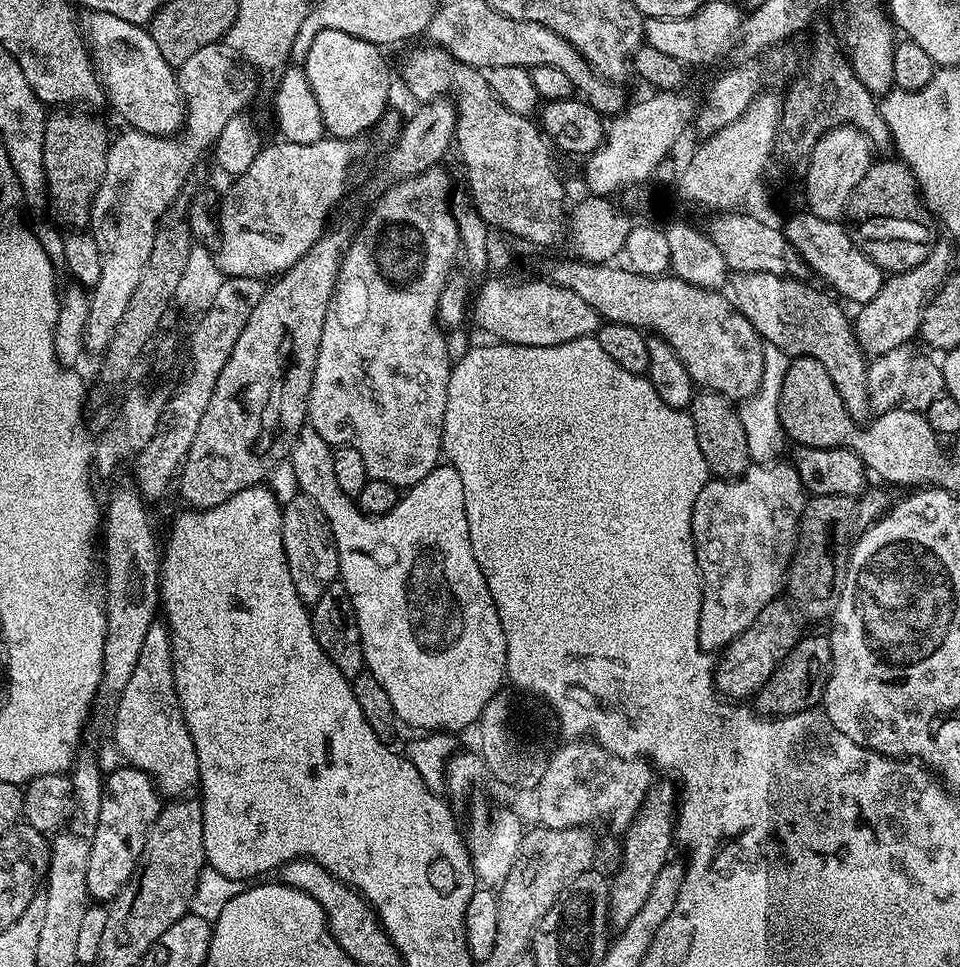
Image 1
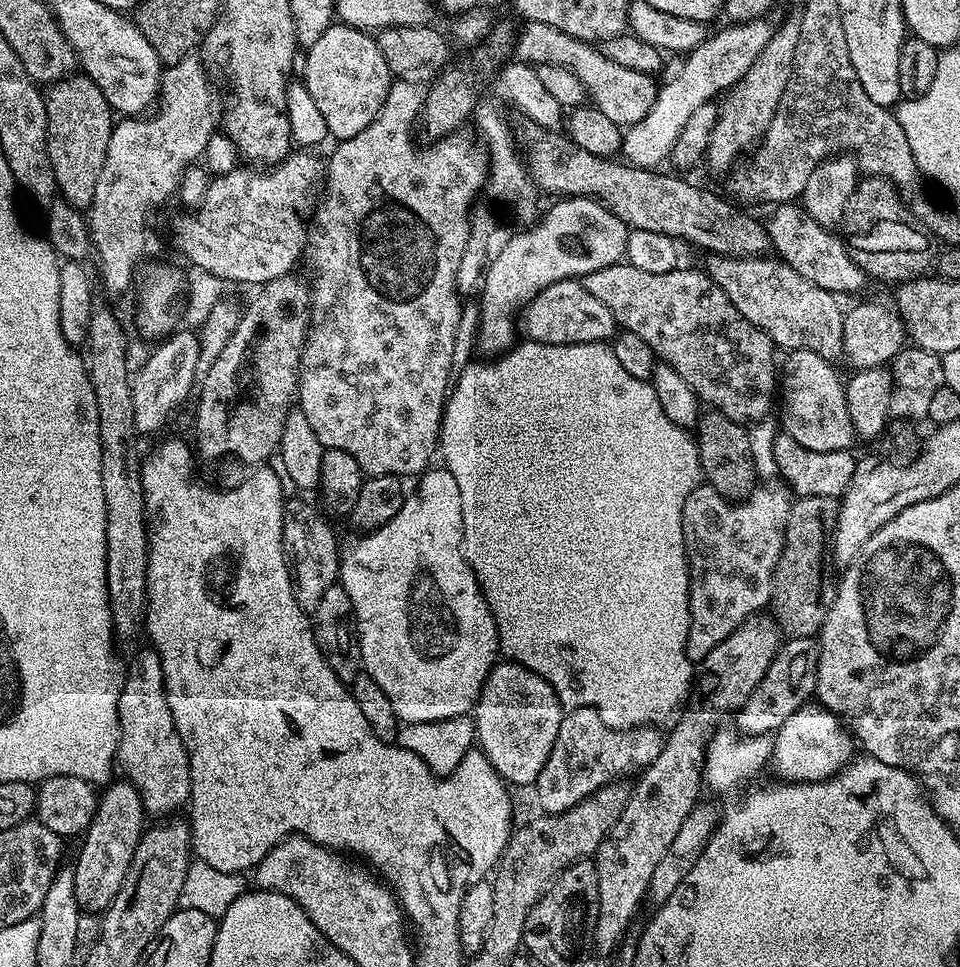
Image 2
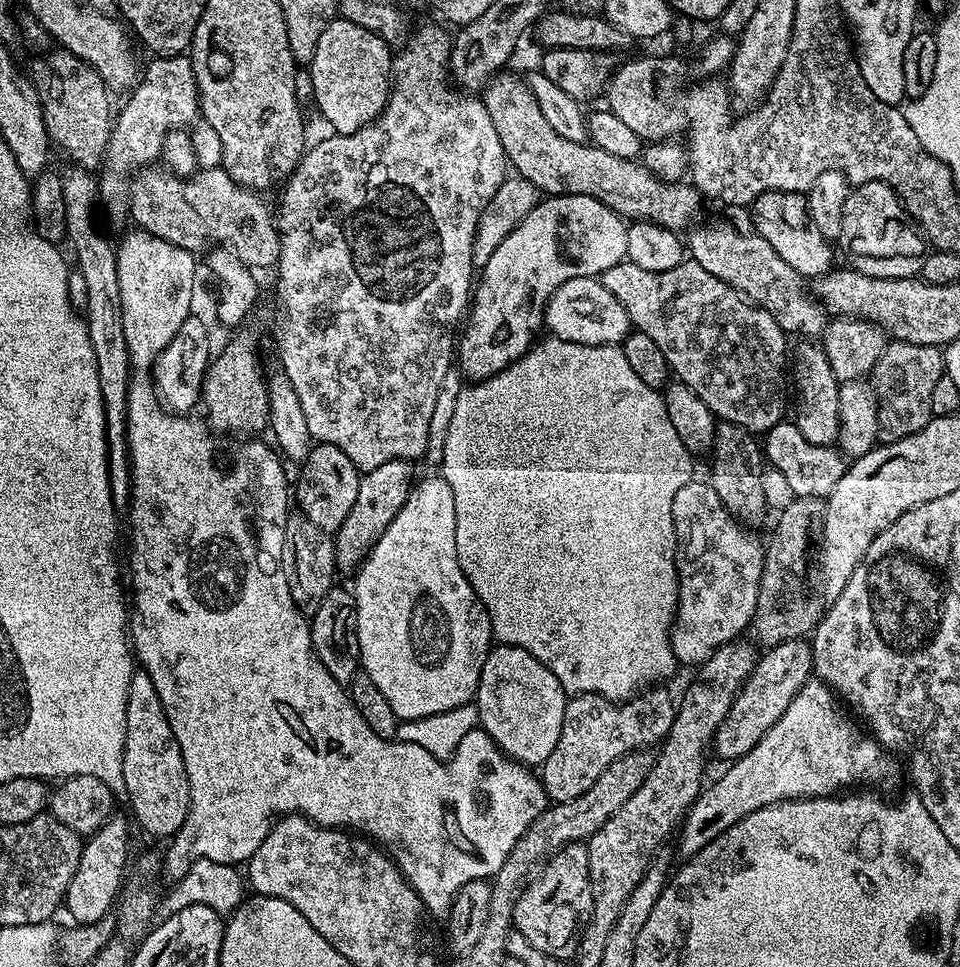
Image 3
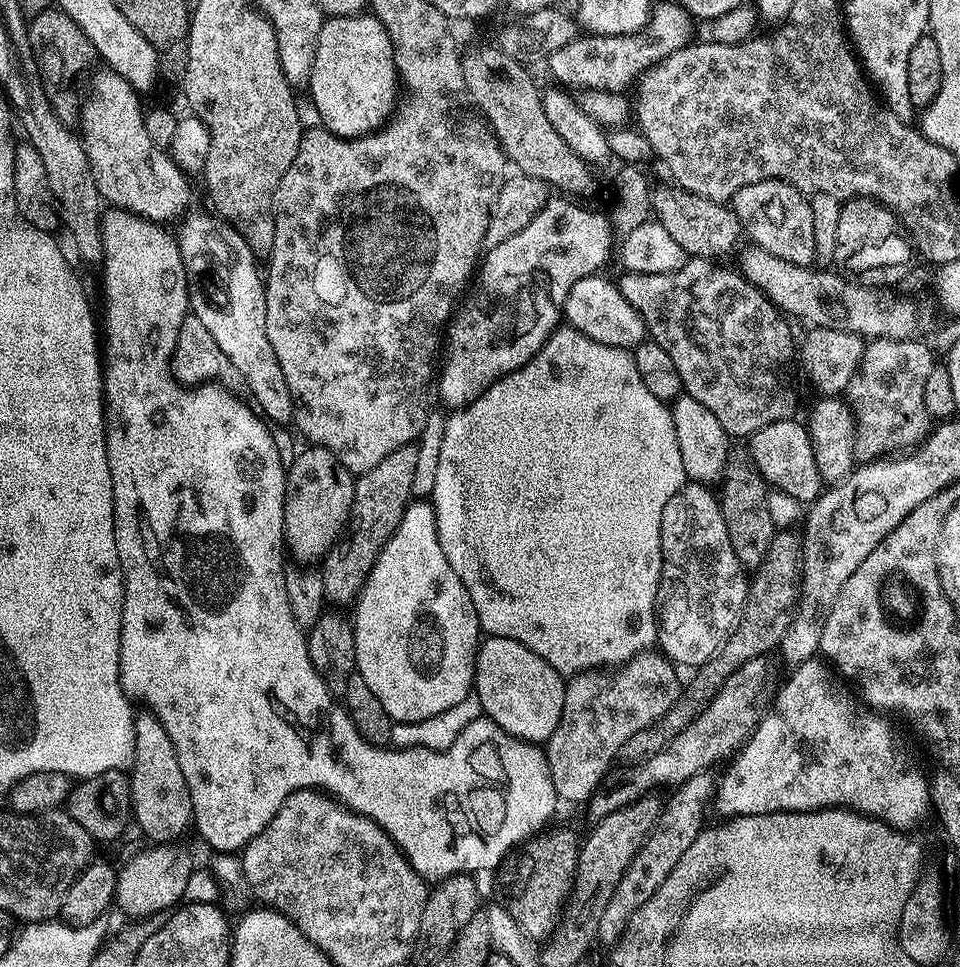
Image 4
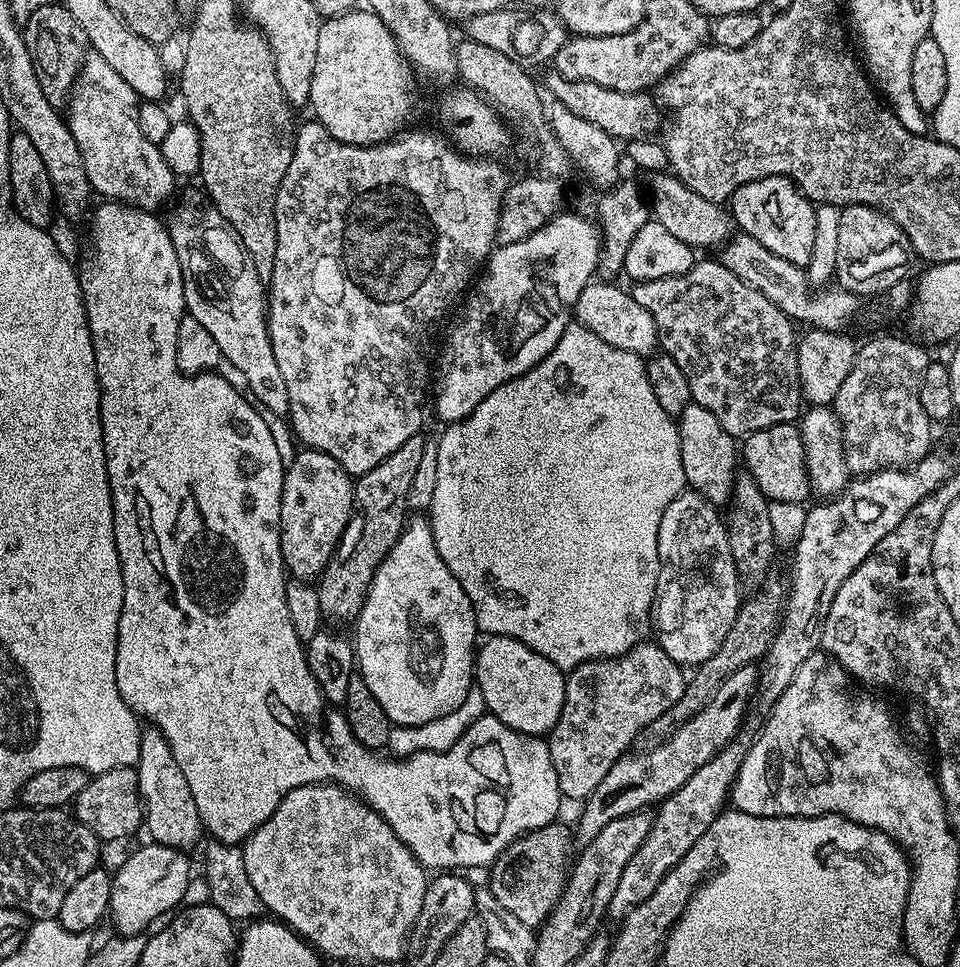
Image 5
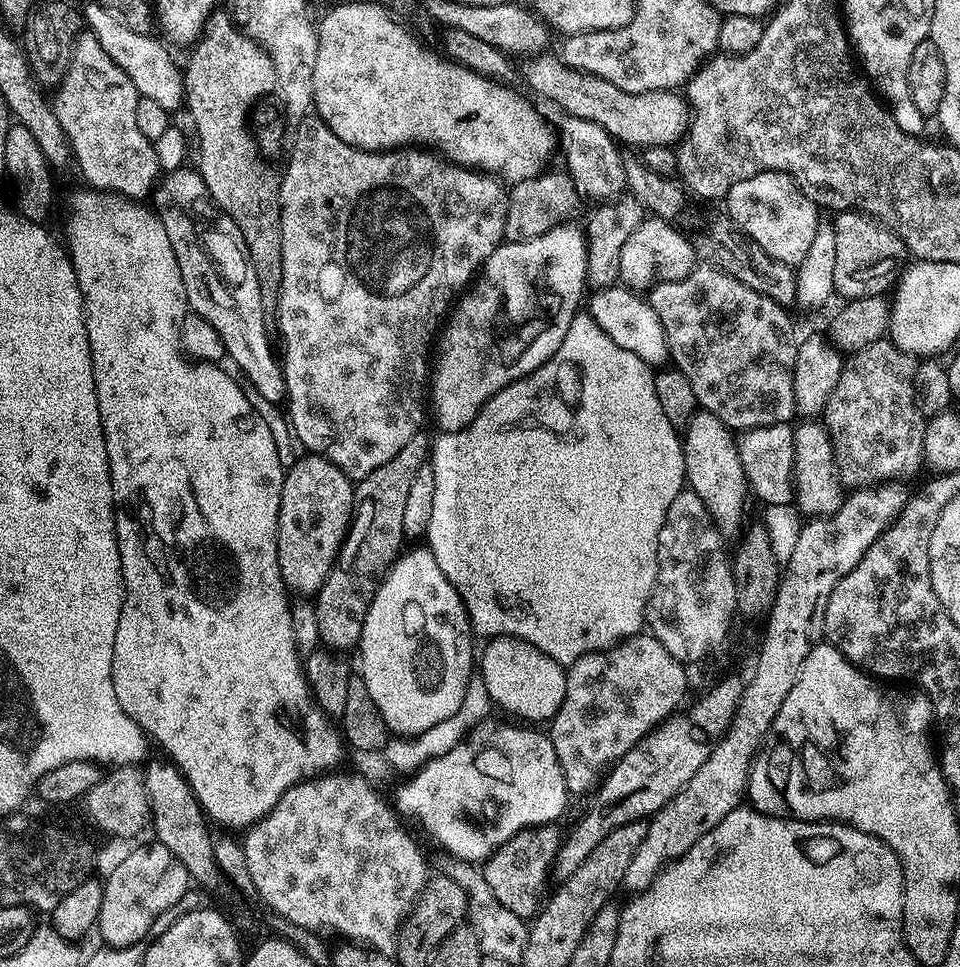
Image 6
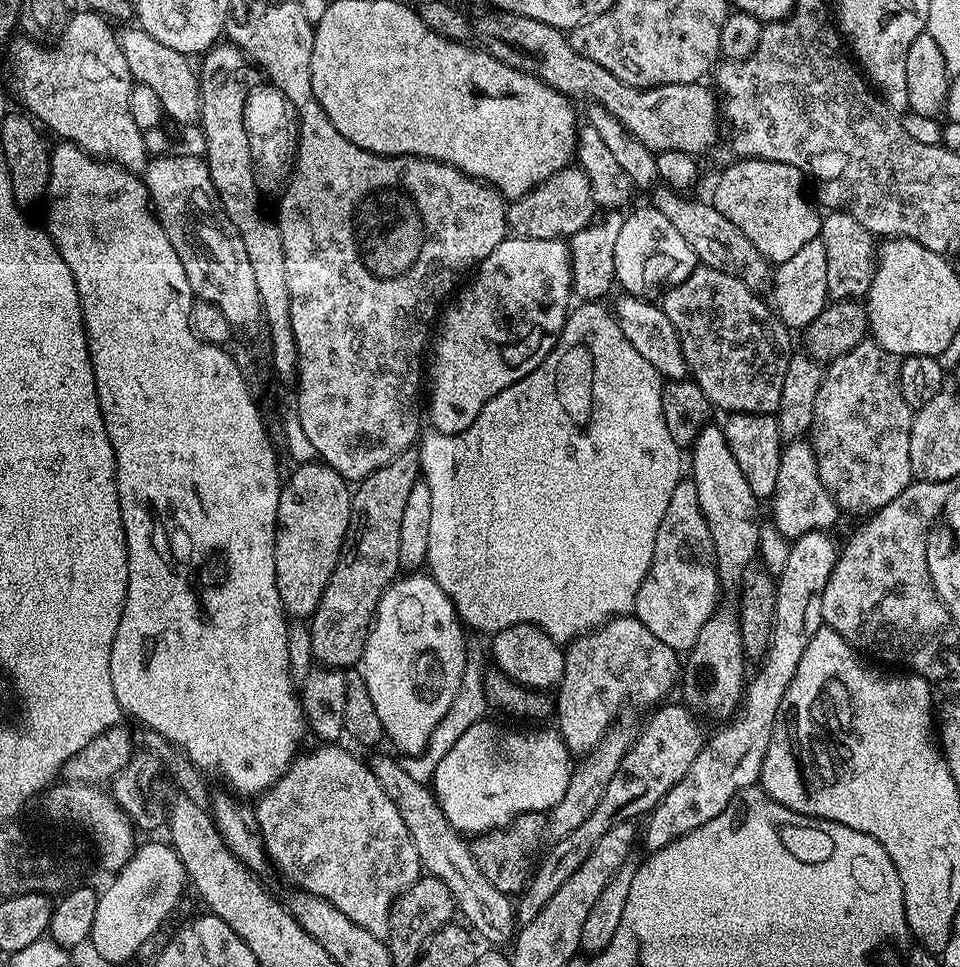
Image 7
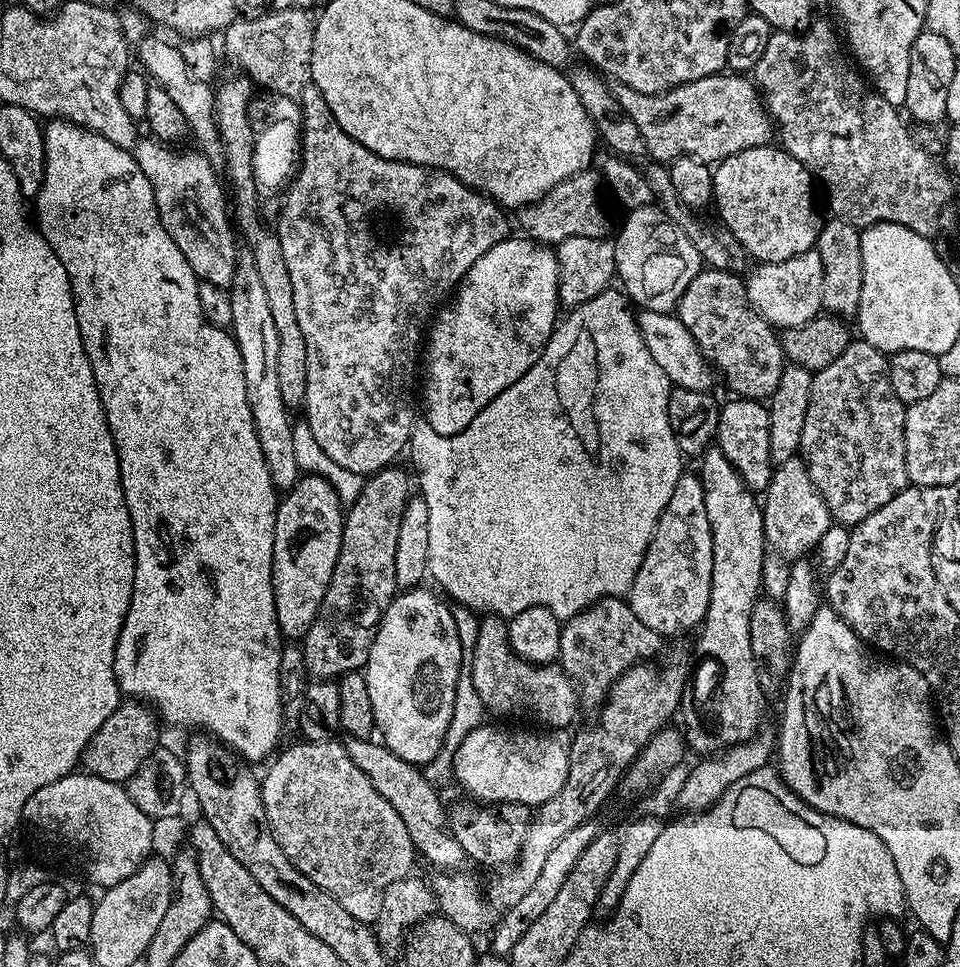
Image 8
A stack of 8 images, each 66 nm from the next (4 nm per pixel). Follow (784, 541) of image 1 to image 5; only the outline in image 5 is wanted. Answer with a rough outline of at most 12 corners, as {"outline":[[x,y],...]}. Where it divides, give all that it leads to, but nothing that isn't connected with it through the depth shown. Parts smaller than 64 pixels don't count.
{"outline":[[685,490],[658,526],[654,640],[722,646],[742,603],[725,521]]}

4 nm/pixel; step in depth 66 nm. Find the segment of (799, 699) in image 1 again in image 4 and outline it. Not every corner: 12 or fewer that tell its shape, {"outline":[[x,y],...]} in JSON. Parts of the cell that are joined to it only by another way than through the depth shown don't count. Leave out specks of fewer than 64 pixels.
{"outline":[[768,656],[726,678],[704,711],[629,784],[587,803],[605,816],[735,757],[776,680]]}

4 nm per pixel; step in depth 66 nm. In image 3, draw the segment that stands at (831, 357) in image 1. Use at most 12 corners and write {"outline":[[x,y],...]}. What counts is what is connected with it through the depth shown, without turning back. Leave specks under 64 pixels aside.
{"outline":[[696,226],[686,248],[702,270],[764,308],[786,334],[816,338],[819,299],[755,234]]}

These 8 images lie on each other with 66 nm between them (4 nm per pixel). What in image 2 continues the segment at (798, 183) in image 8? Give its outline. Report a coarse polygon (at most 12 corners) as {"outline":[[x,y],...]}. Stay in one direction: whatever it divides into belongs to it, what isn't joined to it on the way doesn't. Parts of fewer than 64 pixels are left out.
{"outline":[[796,202],[768,241],[783,263],[837,294],[863,290],[847,243]]}

